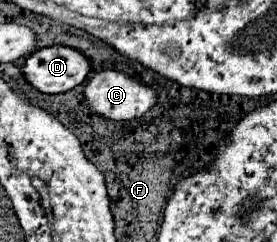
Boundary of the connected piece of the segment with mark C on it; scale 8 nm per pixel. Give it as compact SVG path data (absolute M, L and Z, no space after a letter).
M120 71L96 73L86 83L82 95L84 95L84 101L92 113L96 113L104 119L110 119L110 121L130 121L130 119L142 117L156 103L156 93L148 85L144 85L142 81L136 81L134 77L120 73Z

